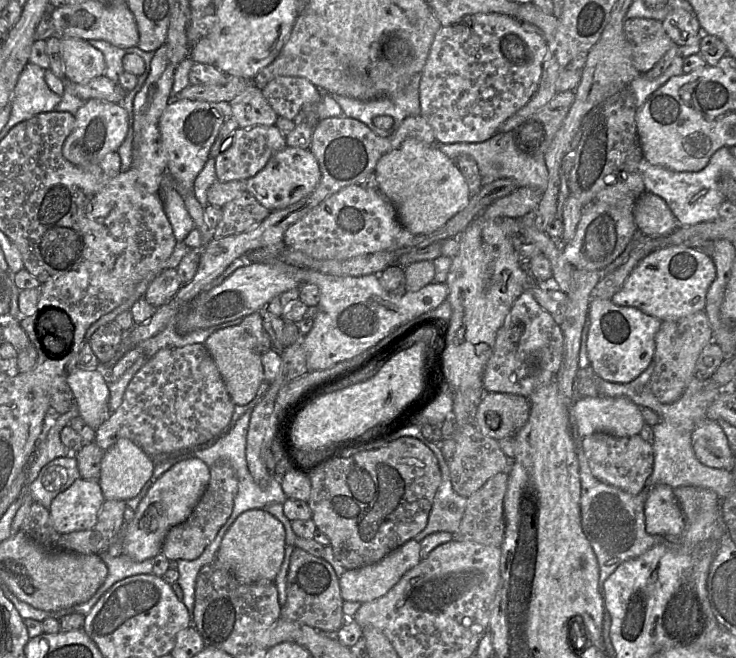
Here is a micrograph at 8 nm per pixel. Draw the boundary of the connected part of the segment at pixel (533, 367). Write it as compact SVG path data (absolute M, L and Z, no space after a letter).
M525 291L514 302L496 335L493 354L483 375L484 391L529 397L542 385L556 380L563 352L561 326L529 291Z

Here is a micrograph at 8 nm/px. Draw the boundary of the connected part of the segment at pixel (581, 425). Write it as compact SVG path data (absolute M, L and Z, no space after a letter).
M622 396L575 398L570 413L576 438L585 438L597 432L630 437L640 435L645 425L640 407Z

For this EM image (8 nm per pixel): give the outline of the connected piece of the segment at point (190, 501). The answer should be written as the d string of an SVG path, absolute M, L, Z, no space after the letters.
M188 458L175 463L149 488L135 510L133 519L126 524L123 555L134 561L154 559L159 553L168 532L183 523L193 512L210 479L210 469L198 458Z

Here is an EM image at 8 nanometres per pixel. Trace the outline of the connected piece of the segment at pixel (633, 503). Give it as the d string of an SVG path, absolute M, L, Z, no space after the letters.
M579 451L579 462L580 462L580 479L581 479L581 499L580 499L581 525L597 557L600 569L599 586L602 591L602 586L605 580L623 562L642 555L644 552L646 552L648 549L655 546L656 544L663 542L675 542L676 540L668 540L662 536L650 535L646 531L644 506L649 490L652 488L650 487L650 485L648 485L648 481L645 490L643 490L639 494L633 495L623 491L620 488L609 485L597 479L591 473L587 459L580 451Z

